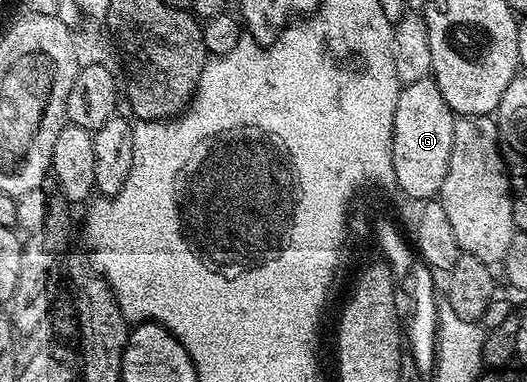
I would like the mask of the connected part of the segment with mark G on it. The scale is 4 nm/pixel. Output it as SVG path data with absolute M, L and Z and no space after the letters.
M432 76L401 87L399 104L395 104L393 121L393 167L397 190L404 197L414 200L433 200L440 195L443 180L447 176L447 164L451 160L451 136L455 132L454 117L453 110L447 104L447 100L443 100L443 92L439 92L439 84Z

